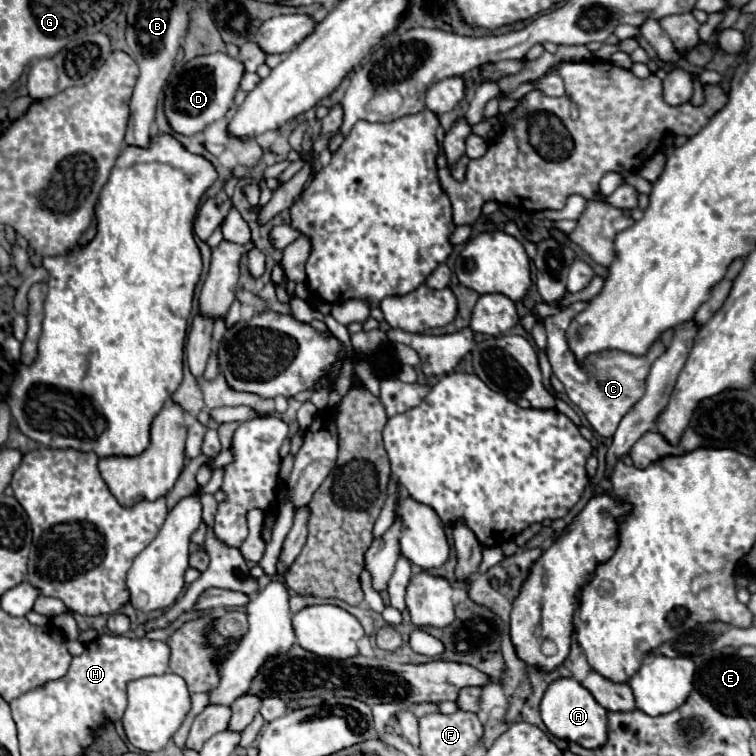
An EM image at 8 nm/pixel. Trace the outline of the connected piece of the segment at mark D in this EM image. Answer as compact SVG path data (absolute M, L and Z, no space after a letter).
M226 53L202 55L188 61L184 69L170 79L170 85L166 89L164 111L172 129L182 135L194 135L204 131L210 123L222 119L234 101L242 75L244 75L242 61L232 59Z

